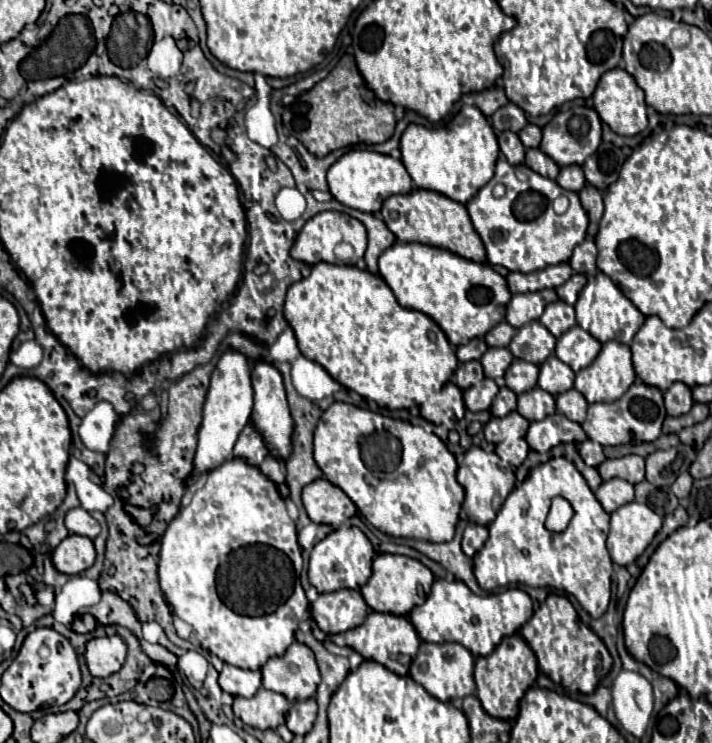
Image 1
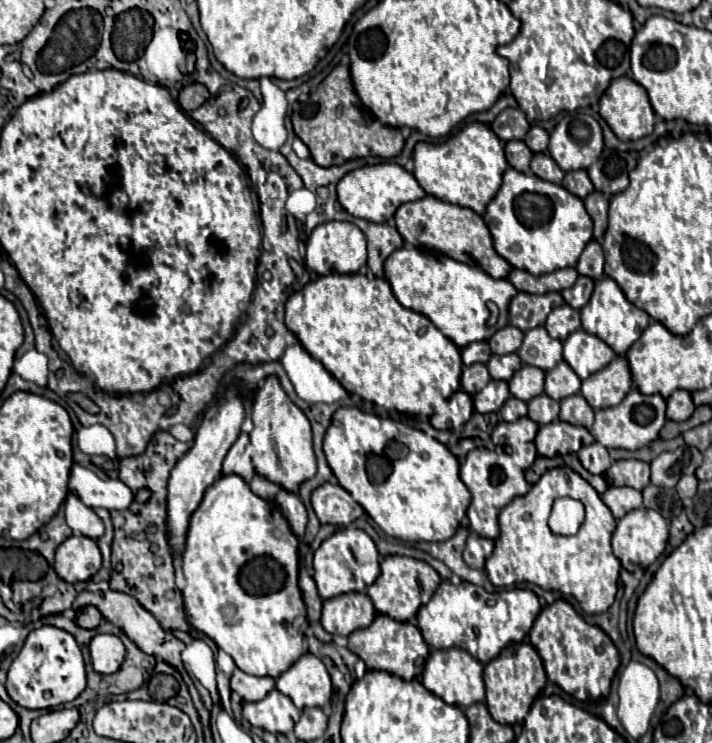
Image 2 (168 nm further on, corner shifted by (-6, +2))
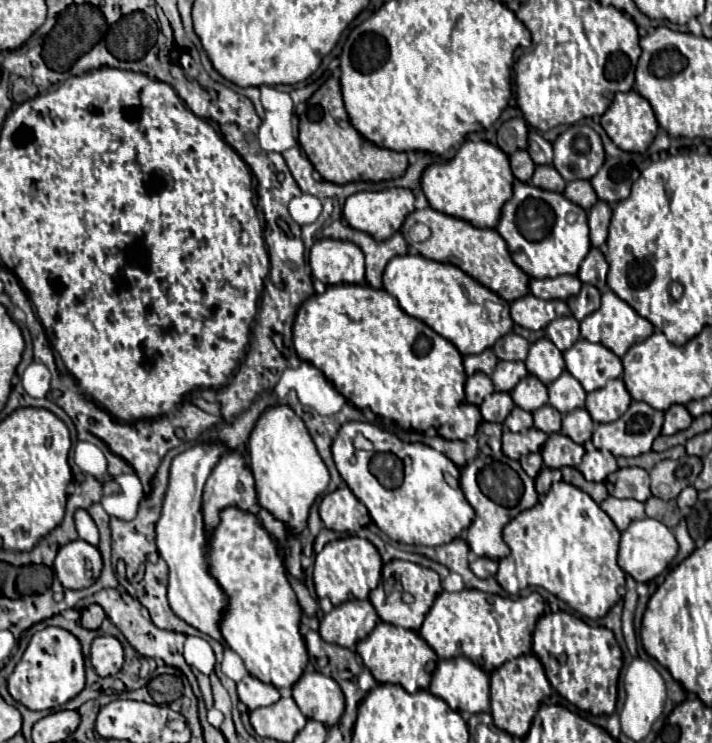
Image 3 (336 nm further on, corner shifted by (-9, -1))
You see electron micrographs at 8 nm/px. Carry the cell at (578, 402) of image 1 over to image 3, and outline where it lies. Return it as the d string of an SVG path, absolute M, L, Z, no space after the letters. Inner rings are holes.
M577 409L577 411L571 411L569 415L563 417L561 433L569 435L575 443L581 443L581 445L587 443L591 439L593 429L595 429L595 423L593 423L587 409Z

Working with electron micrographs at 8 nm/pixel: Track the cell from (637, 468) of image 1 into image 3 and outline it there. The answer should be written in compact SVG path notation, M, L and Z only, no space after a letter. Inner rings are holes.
M641 467L617 469L605 479L605 487L613 497L631 497L637 501L645 501L647 497L651 497L649 473Z

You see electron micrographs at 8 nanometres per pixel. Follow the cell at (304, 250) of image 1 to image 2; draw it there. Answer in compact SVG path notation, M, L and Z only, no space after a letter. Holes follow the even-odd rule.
M326 222L314 228L306 242L306 266L318 274L356 274L366 264L366 238L350 222Z

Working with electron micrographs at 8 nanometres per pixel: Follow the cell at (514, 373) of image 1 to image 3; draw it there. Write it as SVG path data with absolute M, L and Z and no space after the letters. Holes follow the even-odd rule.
M527 375L511 391L511 397L517 407L525 411L535 411L537 407L543 407L547 403L547 387L535 375Z

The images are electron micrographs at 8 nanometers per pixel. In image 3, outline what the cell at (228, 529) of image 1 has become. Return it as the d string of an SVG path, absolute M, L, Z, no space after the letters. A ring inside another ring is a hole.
M225 507L221 523L213 531L213 543L207 543L205 549L209 573L227 595L227 609L219 623L225 645L243 659L245 669L253 677L289 691L305 671L309 655L299 631L303 609L287 579L279 545L257 515Z

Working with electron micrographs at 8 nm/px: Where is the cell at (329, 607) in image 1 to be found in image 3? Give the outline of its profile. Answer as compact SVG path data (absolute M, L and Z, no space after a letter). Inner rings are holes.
M345 601L323 615L319 621L319 633L327 643L355 649L357 641L367 637L377 621L379 615L371 601Z

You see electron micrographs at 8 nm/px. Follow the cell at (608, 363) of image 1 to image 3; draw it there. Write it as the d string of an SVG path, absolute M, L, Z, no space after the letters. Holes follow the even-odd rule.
M611 379L605 387L587 393L587 411L595 423L609 423L619 419L631 403L631 395L623 379Z

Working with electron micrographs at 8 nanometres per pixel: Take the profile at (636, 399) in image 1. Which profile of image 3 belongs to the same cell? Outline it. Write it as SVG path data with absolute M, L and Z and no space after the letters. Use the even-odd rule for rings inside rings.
M631 401L629 409L617 421L595 427L591 443L597 449L611 451L615 457L637 457L651 451L651 443L661 433L661 425L663 411L641 401Z

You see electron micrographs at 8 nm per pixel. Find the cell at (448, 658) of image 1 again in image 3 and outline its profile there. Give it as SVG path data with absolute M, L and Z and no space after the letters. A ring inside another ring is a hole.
M465 657L441 659L433 673L429 691L433 695L441 697L443 701L447 701L447 705L459 713L487 713L487 711L491 711L491 707L489 707L489 675L485 671L481 671L481 667L477 667L471 659L465 659Z

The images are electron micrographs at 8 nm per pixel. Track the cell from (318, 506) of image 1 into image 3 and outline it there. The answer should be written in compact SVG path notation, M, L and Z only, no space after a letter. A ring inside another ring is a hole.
M339 487L337 491L327 493L319 503L319 515L327 529L339 533L355 533L371 521L365 505L349 487Z

